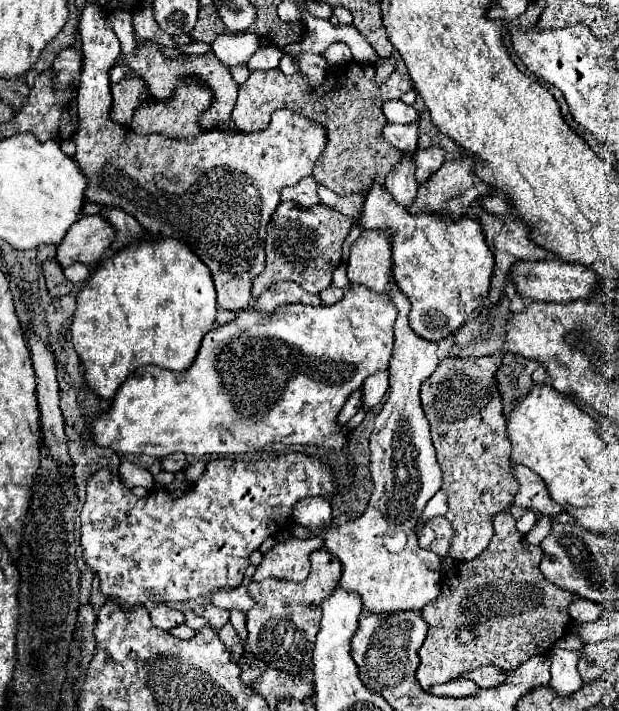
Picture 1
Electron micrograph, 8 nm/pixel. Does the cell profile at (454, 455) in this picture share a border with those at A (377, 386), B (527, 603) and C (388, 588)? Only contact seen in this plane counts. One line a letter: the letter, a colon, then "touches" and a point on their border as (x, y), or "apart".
A: apart
B: touches (489, 541)
C: touches (429, 423)

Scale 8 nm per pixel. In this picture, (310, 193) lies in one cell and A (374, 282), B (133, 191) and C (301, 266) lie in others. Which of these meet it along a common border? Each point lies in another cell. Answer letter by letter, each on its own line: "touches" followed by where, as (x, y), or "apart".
A: apart
B: touches (292, 185)
C: touches (300, 204)

